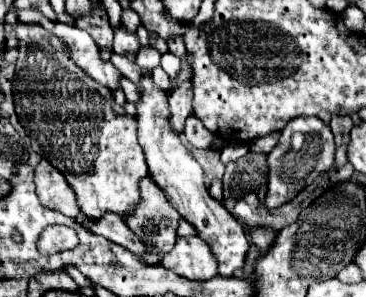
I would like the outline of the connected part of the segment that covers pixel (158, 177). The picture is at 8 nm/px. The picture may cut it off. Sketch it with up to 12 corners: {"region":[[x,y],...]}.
{"region":[[151,76],[137,102],[139,144],[153,182],[235,276],[243,226],[213,200],[203,170],[169,128]]}

